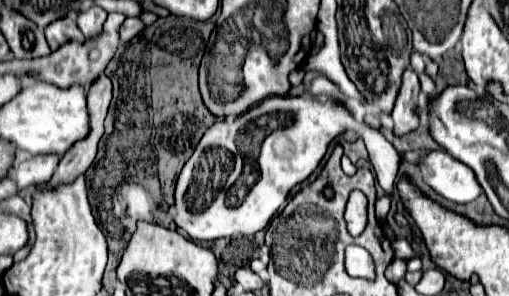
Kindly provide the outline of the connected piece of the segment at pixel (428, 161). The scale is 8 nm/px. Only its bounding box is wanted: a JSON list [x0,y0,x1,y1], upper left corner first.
[416,149,482,203]

